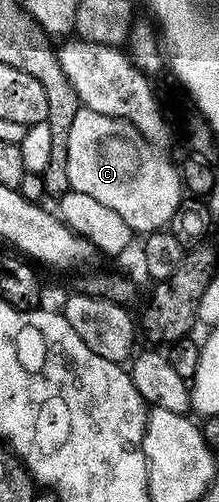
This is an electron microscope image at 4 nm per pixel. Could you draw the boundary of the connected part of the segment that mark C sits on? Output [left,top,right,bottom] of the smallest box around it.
[69,108,185,236]

